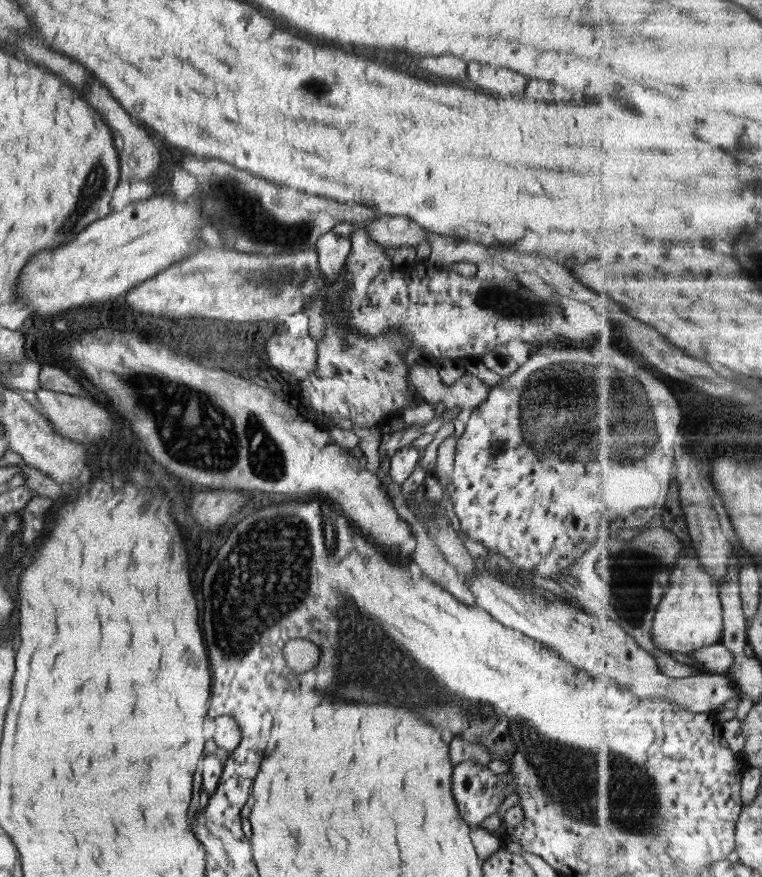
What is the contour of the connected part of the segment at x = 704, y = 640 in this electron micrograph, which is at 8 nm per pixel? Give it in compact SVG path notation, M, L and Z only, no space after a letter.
M681 554L678 568L672 572L672 588L658 606L654 619L656 645L664 650L686 652L691 655L696 650L722 642L727 629L725 604L723 595L720 596L722 580L714 576L696 554Z

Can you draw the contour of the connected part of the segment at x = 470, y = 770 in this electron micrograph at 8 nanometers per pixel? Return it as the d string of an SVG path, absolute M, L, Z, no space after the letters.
M464 761L459 762L454 766L454 774L452 774L452 792L454 792L454 798L456 798L456 804L458 804L458 810L462 818L472 828L479 828L479 824L492 816L497 812L497 808L502 806L506 792L504 788L508 785L506 778L495 774L492 770L488 769L487 764L479 763L478 761Z

